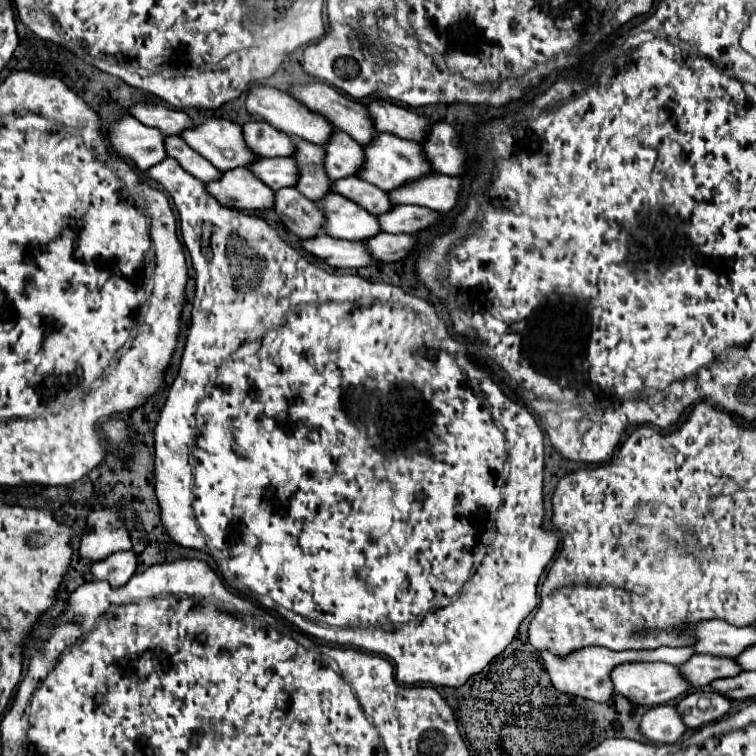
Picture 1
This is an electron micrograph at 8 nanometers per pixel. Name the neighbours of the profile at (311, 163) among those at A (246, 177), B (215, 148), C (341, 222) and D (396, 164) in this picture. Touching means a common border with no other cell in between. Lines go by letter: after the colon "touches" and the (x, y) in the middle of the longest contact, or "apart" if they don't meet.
A: apart
B: apart
C: touches (323, 194)
D: apart

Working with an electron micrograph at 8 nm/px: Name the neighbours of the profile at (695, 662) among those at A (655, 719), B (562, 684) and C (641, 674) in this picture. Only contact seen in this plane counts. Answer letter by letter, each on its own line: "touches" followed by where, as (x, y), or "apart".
A: apart
B: touches (686, 660)
C: touches (683, 678)

